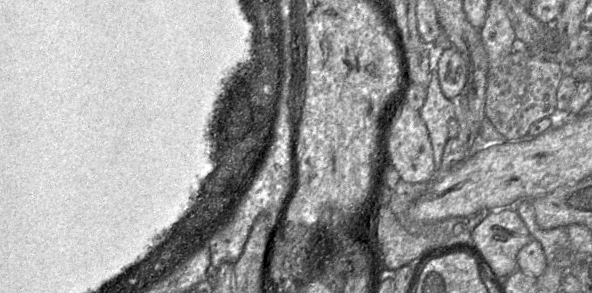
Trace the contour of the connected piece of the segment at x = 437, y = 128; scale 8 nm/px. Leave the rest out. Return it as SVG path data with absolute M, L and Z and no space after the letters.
M431 46L431 58L427 80L427 96L419 113L425 122L434 153L434 164L440 166L445 145L449 140L448 121L455 117L455 102L442 93L437 66L440 52Z

